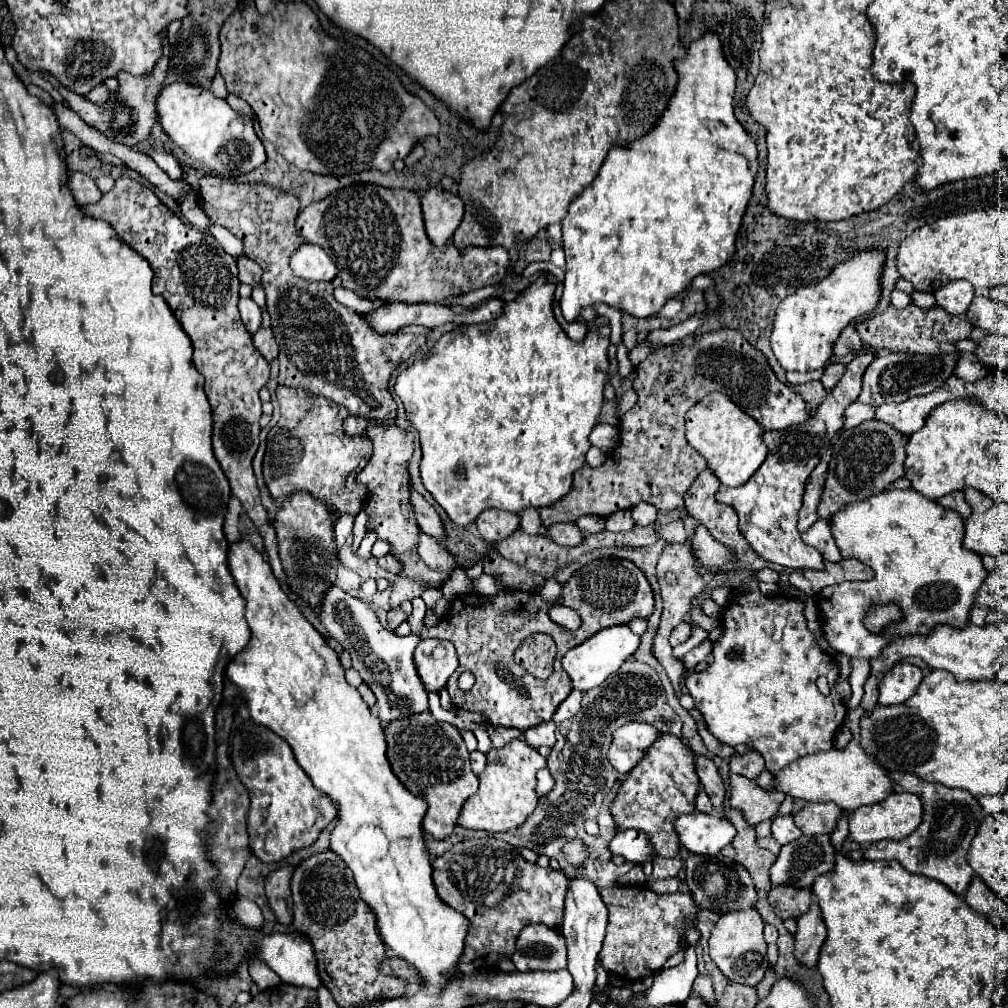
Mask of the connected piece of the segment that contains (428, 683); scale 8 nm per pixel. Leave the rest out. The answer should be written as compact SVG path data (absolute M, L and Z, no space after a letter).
M423 639L415 649L415 665L427 691L439 691L457 669L455 645L443 639Z

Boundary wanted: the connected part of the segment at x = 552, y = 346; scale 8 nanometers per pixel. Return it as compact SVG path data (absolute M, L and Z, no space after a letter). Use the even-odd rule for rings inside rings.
M545 279L535 281L521 297L505 305L505 313L483 325L465 325L459 331L459 339L441 339L435 343L431 349L429 357L423 361L415 361L409 369L399 373L397 383L395 383L395 393L405 405L407 411L407 421L417 429L421 449L423 449L423 461L421 461L421 479L425 489L433 495L433 499L445 509L449 519L457 527L467 527L473 523L481 511L485 509L501 509L501 511L511 511L511 513L521 513L523 509L529 507L549 507L563 499L573 485L573 473L583 467L585 455L591 449L589 433L593 427L599 423L599 415L603 409L603 391L605 385L609 383L609 357L607 349L611 345L609 341L609 325L603 327L593 327L589 329L587 337L581 343L571 341L563 329L559 327L555 315L553 315L553 283L547 283Z

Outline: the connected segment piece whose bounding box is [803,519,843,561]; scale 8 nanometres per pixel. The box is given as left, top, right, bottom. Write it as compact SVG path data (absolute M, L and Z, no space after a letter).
M819 519L809 531L803 533L803 541L813 545L827 561L841 561L841 551L831 537L831 527L827 519Z

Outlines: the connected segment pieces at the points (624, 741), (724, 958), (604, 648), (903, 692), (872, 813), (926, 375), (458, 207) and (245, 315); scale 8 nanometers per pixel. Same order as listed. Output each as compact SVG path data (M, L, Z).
M633 721L615 729L609 747L609 761L619 773L629 773L645 755L651 743L659 737L655 725Z
M757 909L753 911L731 911L725 913L713 927L709 937L709 955L715 961L715 965L723 971L723 975L733 983L745 983L745 985L757 985L767 967L767 943L763 939L763 919Z
M629 625L607 627L607 631L599 631L591 639L583 641L579 647L567 651L563 657L563 669L571 675L575 689L589 691L601 685L611 673L615 673L627 661L627 657L631 657L639 649L639 645L641 645L641 635L633 633Z
M897 665L885 673L879 683L879 703L881 705L901 705L919 687L923 671L917 665Z
M893 793L881 803L863 805L849 817L849 839L859 845L871 845L881 839L903 839L911 835L921 823L921 799L915 793Z
M889 353L877 357L863 375L863 389L859 393L859 401L879 407L883 403L901 403L915 395L927 395L941 387L949 375L953 375L953 367L959 359L957 355L907 355L907 353Z
M429 189L421 197L421 207L429 241L435 247L443 249L463 221L463 201L453 193Z
M239 299L239 311L241 311L241 319L243 325L247 327L247 331L251 335L255 335L255 331L261 329L261 309L253 299Z

